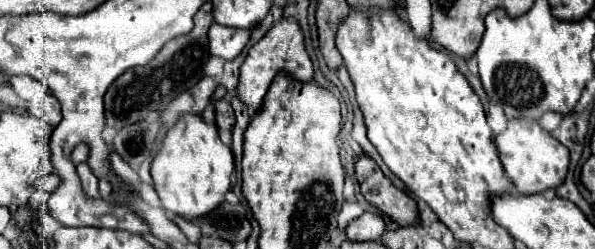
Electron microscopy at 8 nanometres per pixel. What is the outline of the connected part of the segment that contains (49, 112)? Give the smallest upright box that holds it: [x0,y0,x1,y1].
[42,91,62,127]

